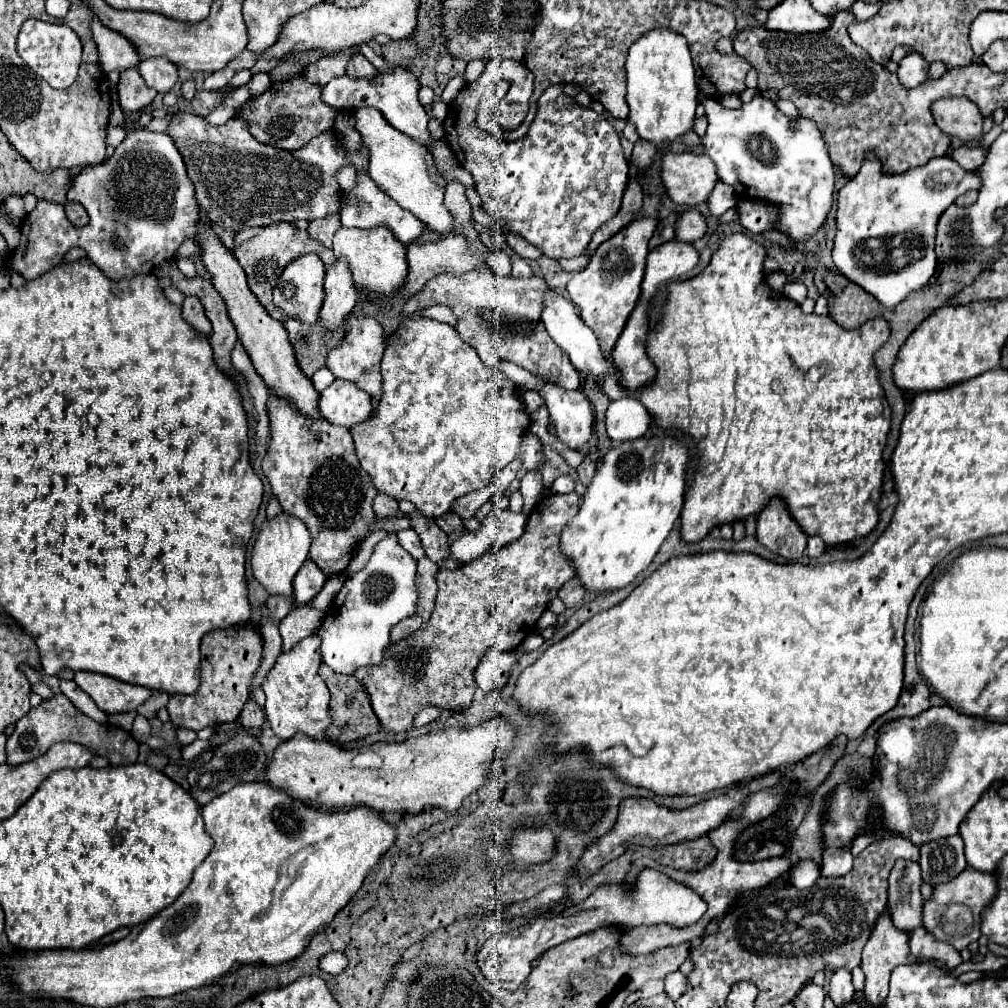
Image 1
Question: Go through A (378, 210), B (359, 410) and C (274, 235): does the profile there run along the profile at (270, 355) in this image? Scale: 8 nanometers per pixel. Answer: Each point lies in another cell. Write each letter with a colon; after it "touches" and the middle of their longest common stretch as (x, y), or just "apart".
A: apart
B: touches (317, 405)
C: touches (253, 292)

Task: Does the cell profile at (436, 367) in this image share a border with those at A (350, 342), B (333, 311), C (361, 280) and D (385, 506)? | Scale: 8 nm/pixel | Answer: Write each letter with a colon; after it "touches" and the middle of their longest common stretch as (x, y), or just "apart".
A: touches (380, 372)
B: apart
C: apart
D: touches (389, 495)

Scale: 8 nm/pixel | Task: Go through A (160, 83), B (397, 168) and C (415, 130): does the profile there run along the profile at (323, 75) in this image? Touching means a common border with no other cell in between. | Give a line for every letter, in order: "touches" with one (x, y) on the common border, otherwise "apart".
A: apart
B: apart
C: touches (334, 78)

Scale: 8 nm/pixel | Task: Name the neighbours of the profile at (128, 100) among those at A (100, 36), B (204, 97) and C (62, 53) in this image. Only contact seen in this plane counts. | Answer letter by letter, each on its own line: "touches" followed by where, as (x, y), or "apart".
A: touches (128, 68)
B: apart
C: apart

